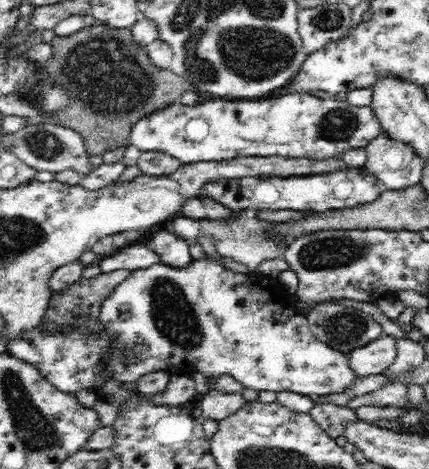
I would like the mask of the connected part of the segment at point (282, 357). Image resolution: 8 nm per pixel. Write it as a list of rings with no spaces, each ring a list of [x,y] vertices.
[[[205,253],[202,258],[192,259],[188,264],[181,267],[158,261],[147,269],[139,268],[135,270],[134,274],[127,281],[122,282],[103,304],[99,322],[101,322],[101,326],[106,325],[108,329],[116,331],[123,342],[128,343],[128,353],[130,349],[135,350],[136,354],[140,353],[139,361],[133,361],[132,365],[124,366],[120,364],[120,361],[116,361],[116,377],[124,382],[137,382],[142,376],[146,376],[150,372],[160,372],[160,370],[167,372],[174,372],[176,370],[176,372],[179,372],[183,368],[183,364],[192,366],[194,362],[196,362],[196,370],[200,374],[210,376],[210,378],[214,376],[213,379],[216,381],[222,377],[232,377],[243,388],[252,388],[252,390],[257,391],[272,390],[275,393],[293,392],[309,396],[313,401],[316,400],[317,396],[338,396],[338,394],[346,394],[358,382],[356,373],[349,367],[347,355],[316,338],[316,335],[311,331],[308,319],[303,315],[299,315],[298,302],[295,300],[295,295],[291,293],[285,294],[281,289],[280,280],[277,280],[275,275],[264,276],[257,273],[244,274],[244,272],[236,272],[230,266],[226,266],[226,262],[222,258],[210,256],[210,253]]]

